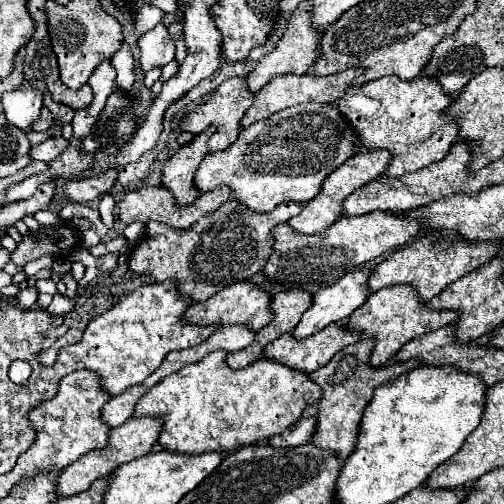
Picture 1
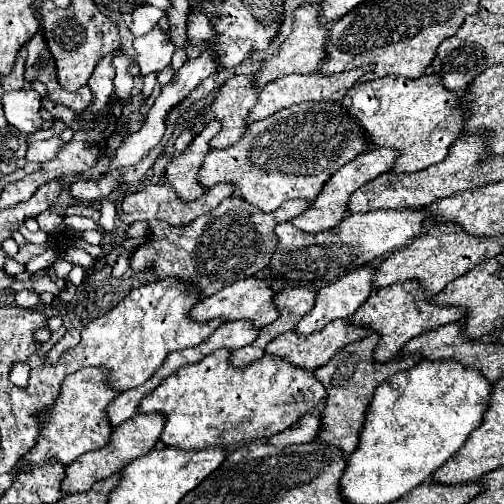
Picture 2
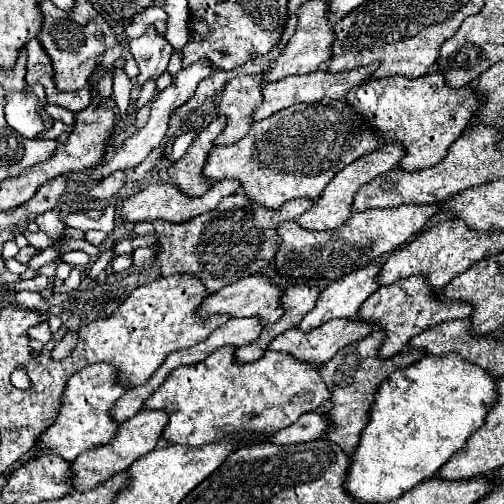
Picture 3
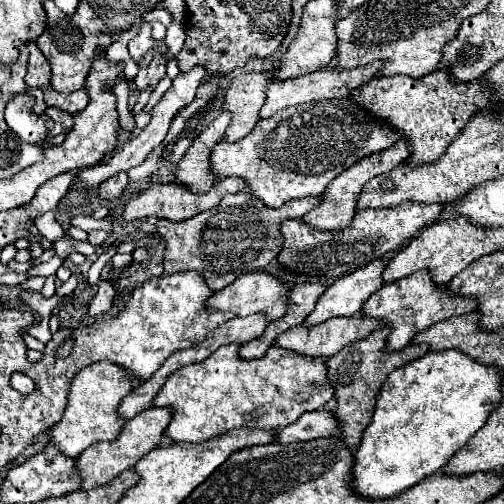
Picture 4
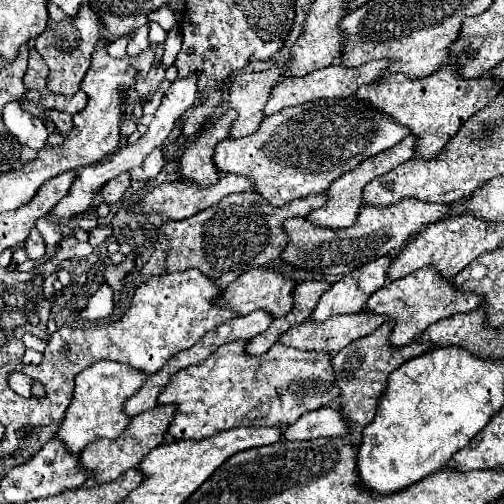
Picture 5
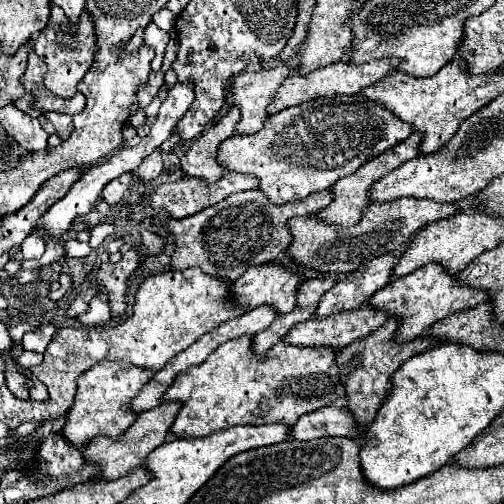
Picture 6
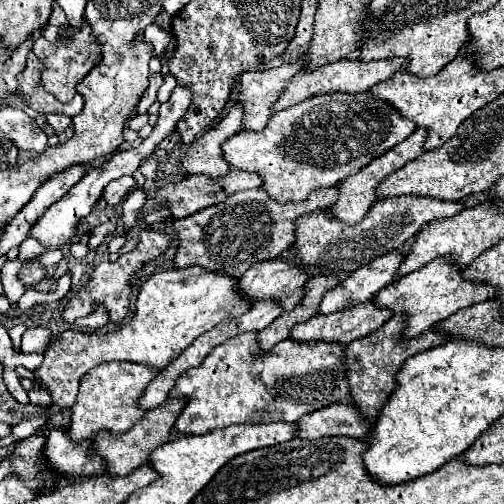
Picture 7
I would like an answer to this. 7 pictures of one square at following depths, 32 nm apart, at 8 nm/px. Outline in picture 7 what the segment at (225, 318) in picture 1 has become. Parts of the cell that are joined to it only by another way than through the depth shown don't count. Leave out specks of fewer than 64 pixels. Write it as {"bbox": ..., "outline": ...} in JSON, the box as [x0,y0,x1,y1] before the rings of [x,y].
{"bbox":[238,258,310,310],"outline":[[[272,258],[252,264],[238,280],[238,288],[252,304],[274,298],[284,310],[292,310],[304,296],[304,284],[308,280],[310,276],[302,268],[290,266],[284,258]]]}

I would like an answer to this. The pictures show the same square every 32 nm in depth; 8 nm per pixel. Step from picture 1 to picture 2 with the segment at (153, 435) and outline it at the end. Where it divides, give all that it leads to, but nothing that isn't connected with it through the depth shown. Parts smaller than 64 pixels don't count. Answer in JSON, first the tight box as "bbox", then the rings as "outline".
{"bbox":[64,412,164,494],"outline":[[[152,412],[152,414],[136,414],[132,418],[128,418],[128,422],[122,422],[120,426],[114,428],[110,442],[104,448],[98,450],[90,450],[86,454],[82,454],[80,458],[76,458],[72,464],[68,464],[66,468],[66,478],[64,478],[64,492],[66,494],[76,494],[76,492],[86,492],[88,488],[92,488],[98,480],[104,480],[116,472],[120,472],[124,466],[128,466],[132,460],[148,454],[154,444],[160,438],[160,432],[164,428],[164,414],[160,412]]]}

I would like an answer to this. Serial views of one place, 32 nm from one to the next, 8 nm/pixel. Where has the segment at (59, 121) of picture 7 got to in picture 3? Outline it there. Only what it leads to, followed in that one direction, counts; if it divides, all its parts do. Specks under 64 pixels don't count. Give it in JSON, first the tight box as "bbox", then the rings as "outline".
{"bbox":[44,104,74,126],"outline":[[[46,104],[46,106],[44,106],[44,110],[52,116],[52,120],[60,120],[60,122],[64,122],[66,126],[72,126],[74,114],[72,114],[72,112],[68,112],[66,108],[56,108],[54,104]]]}

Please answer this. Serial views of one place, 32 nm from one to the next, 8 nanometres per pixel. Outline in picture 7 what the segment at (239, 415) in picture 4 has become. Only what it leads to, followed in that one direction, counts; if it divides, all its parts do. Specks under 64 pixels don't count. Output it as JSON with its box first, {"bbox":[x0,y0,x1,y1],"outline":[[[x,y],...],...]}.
{"bbox":[170,332,350,434],"outline":[[[256,332],[238,334],[216,346],[200,366],[176,380],[170,396],[188,398],[182,416],[176,420],[176,430],[182,434],[206,434],[208,430],[240,422],[298,422],[304,414],[342,402],[350,396],[344,350],[346,346],[338,342],[306,344],[282,340],[264,352],[258,346]]]}

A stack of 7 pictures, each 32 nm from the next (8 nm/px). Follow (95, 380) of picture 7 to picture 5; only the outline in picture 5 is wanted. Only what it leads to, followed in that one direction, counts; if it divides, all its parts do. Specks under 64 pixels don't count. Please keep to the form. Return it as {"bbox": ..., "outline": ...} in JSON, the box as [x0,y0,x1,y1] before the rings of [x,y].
{"bbox":[56,360,148,454],"outline":[[[100,360],[92,364],[92,368],[86,368],[84,372],[80,372],[76,376],[76,390],[74,390],[72,404],[68,406],[62,426],[56,432],[58,440],[62,440],[70,452],[78,454],[92,440],[118,438],[132,420],[132,416],[124,412],[124,402],[132,394],[136,394],[138,388],[142,388],[146,378],[148,378],[146,372],[140,372],[124,362],[110,362],[110,360]]]}

